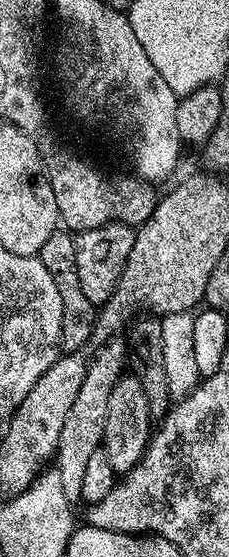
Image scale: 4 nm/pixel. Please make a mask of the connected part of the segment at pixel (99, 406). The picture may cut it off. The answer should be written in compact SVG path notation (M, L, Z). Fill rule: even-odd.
M115 336L97 347L98 351L86 363L84 384L80 384L80 392L72 403L72 410L64 420L64 430L60 432L60 444L56 455L56 469L60 476L60 484L64 488L64 496L71 504L81 499L81 486L84 485L84 472L88 469L88 460L92 452L102 445L104 436L104 420L108 416L108 396L112 396L112 388L116 380L120 380L128 366L127 343Z

